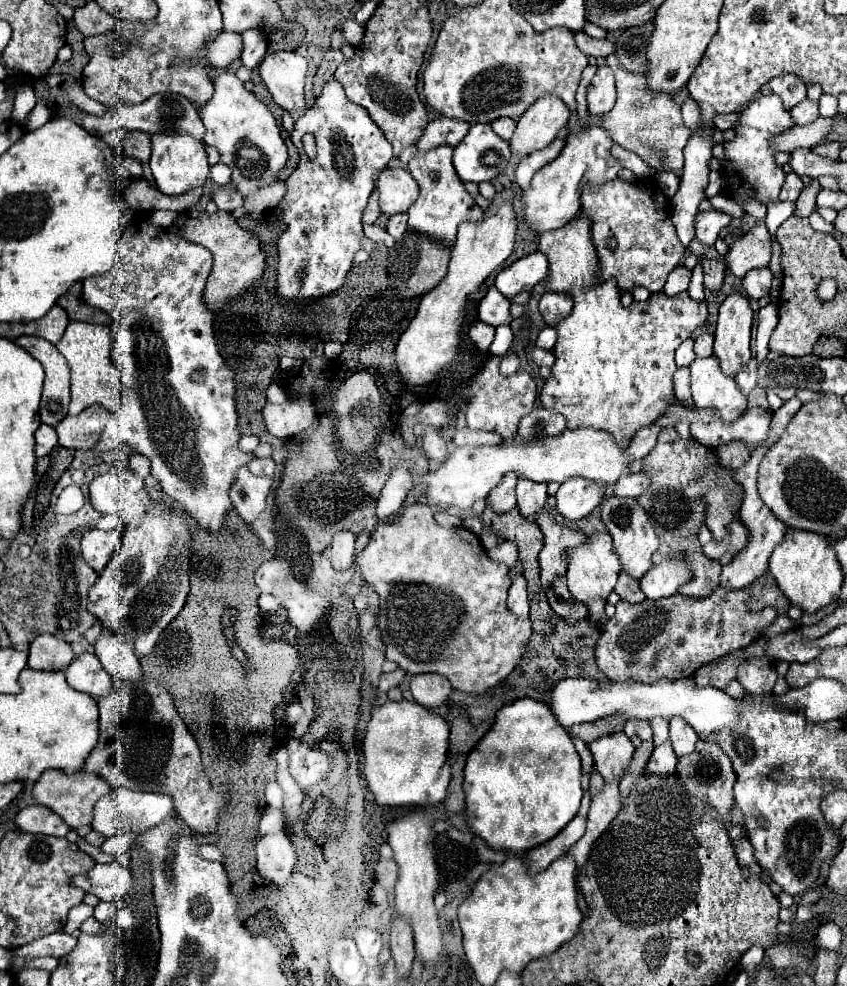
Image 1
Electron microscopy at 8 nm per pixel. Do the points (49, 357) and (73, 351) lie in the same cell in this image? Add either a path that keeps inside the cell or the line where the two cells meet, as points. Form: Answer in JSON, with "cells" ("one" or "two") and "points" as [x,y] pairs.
{"cells":"two","points":[[56,345],[58,351],[66,358],[66,361],[68,362],[68,367],[71,371],[71,401],[69,404],[69,414]]}

